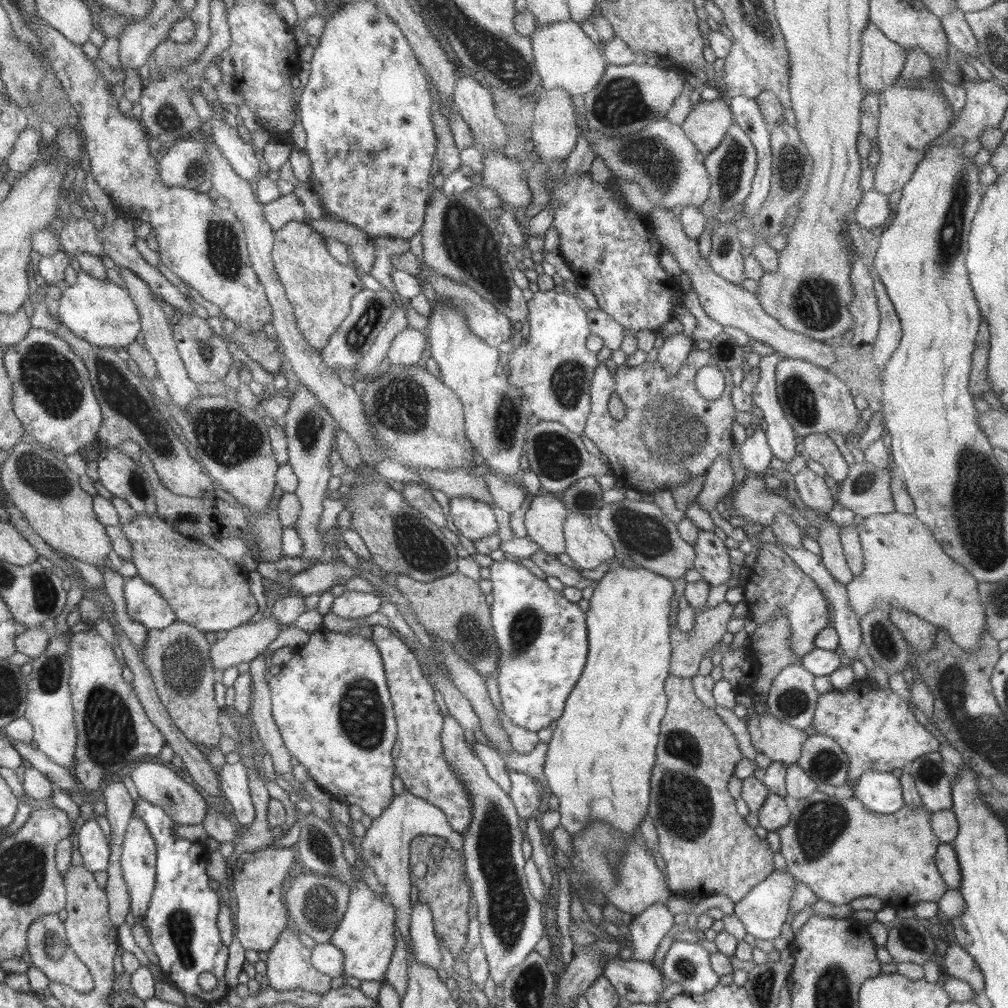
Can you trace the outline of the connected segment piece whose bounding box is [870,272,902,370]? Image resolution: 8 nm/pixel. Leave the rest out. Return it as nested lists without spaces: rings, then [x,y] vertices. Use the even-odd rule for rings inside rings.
[[[872,272],[873,288],[877,296],[877,305],[880,311],[880,322],[875,347],[871,350],[874,364],[883,370],[895,348],[901,341],[901,322],[897,312],[887,295],[885,286],[876,272]]]

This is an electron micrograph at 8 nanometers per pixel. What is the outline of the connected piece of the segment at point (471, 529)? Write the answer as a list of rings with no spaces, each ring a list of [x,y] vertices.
[[[452,498],[449,504],[452,524],[473,542],[498,532],[497,519],[489,504],[474,498]]]

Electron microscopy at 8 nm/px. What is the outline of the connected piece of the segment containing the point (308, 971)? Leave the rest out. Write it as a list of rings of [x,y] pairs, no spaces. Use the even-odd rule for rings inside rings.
[[[286,926],[278,937],[276,945],[268,951],[268,959],[265,961],[270,987],[276,991],[302,989],[316,994],[329,992],[332,989],[332,978],[319,972],[311,963],[311,958],[312,950],[302,944],[298,935]]]

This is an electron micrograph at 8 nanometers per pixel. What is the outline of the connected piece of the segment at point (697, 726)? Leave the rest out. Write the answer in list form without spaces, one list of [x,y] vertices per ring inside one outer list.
[[[668,675],[664,683],[667,694],[666,715],[662,719],[660,742],[656,750],[656,766],[650,780],[648,812],[654,820],[659,838],[659,852],[666,864],[669,889],[678,897],[692,898],[726,894],[734,904],[740,903],[750,889],[775,871],[773,850],[760,839],[737,811],[728,783],[736,764],[742,760],[736,736],[716,714],[703,706],[695,695],[691,677]]]

